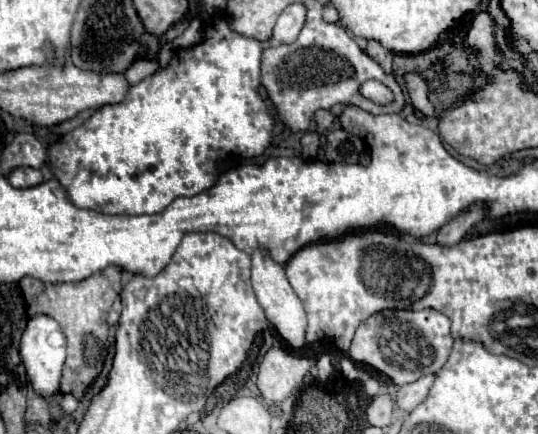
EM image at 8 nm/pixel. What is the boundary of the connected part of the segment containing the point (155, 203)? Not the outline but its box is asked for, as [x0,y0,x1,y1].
[50,21,276,215]

